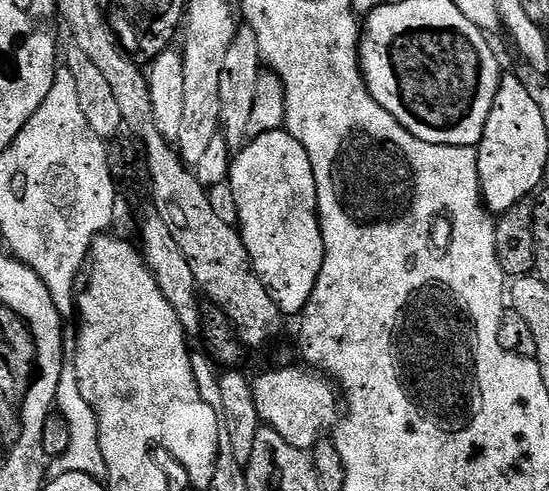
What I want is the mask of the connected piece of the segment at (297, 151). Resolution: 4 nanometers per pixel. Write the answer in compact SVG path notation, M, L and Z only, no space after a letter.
M284 128L256 135L256 137L246 141L245 145L236 151L235 157L232 159L229 167L229 180L227 184L232 192L235 192L235 208L237 209L237 221L241 232L241 239L247 248L249 258L253 261L253 271L257 273L259 280L263 280L263 284L267 288L271 300L275 300L275 304L281 309L282 315L300 315L301 311L304 310L311 300L311 292L315 292L315 284L319 280L319 272L323 268L323 256L325 255L325 245L323 244L323 236L321 235L321 220L317 216L315 172L311 168L311 160L307 156L307 148L303 148L303 144L299 144L299 140L295 140L295 136L291 136L289 131Z

